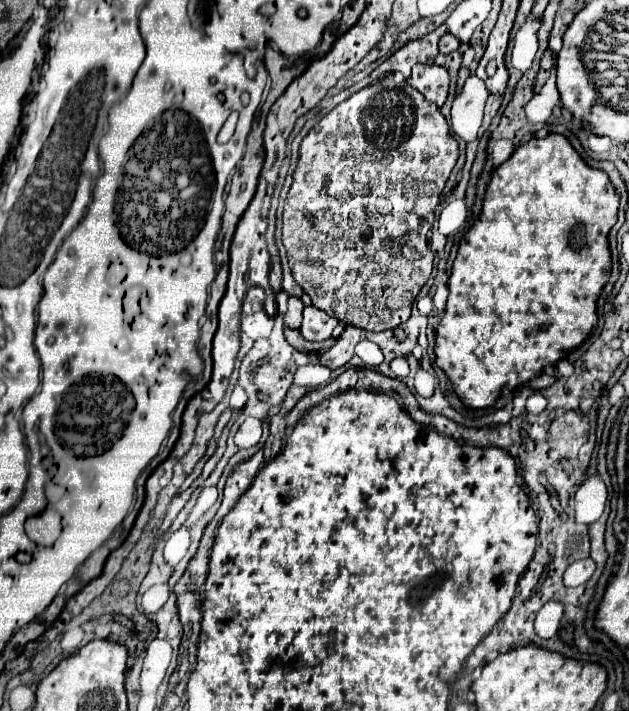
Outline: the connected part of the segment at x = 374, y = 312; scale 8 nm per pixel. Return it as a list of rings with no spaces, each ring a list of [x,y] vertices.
[[[391,76],[387,80],[377,80],[375,84],[355,92],[351,98],[341,102],[337,108],[333,108],[327,116],[321,118],[319,124],[303,138],[301,150],[299,150],[299,162],[293,176],[293,186],[285,200],[285,212],[283,212],[283,244],[287,248],[289,266],[293,270],[295,282],[309,294],[311,302],[327,312],[329,316],[335,316],[337,320],[345,324],[353,324],[363,330],[371,332],[383,332],[397,328],[399,324],[407,322],[411,316],[411,304],[417,298],[419,290],[431,276],[433,268],[433,252],[429,248],[429,230],[433,226],[433,212],[439,204],[439,194],[459,158],[457,152],[457,140],[449,132],[449,124],[445,116],[435,108],[435,104],[427,104],[423,100],[423,94],[419,94],[415,88],[411,88],[407,82],[395,84]]]

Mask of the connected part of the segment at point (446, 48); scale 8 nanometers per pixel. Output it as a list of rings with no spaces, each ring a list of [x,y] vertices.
[[[449,32],[439,40],[439,52],[441,52],[441,54],[455,52],[457,48],[459,48],[459,40],[457,40],[453,34],[449,34]]]

